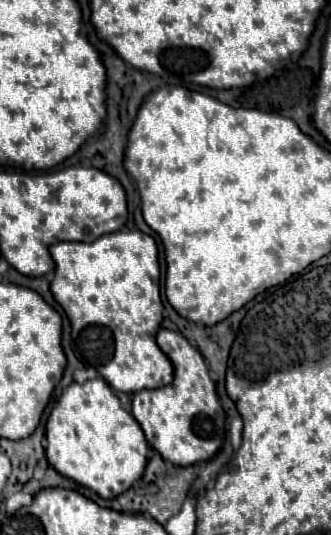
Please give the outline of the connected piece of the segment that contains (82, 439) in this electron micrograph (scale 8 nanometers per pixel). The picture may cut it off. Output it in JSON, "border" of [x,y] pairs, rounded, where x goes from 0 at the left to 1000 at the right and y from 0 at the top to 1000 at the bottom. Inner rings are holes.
{"border":[[[311,707],[263,710],[251,718],[221,714],[202,733],[178,744],[166,763],[154,766],[154,778],[142,785],[142,860],[148,867],[190,890],[275,912],[311,931],[347,931],[366,920],[390,916],[426,890],[444,867],[444,822],[420,796],[420,789],[402,781],[396,770],[384,770],[335,721]]]}

